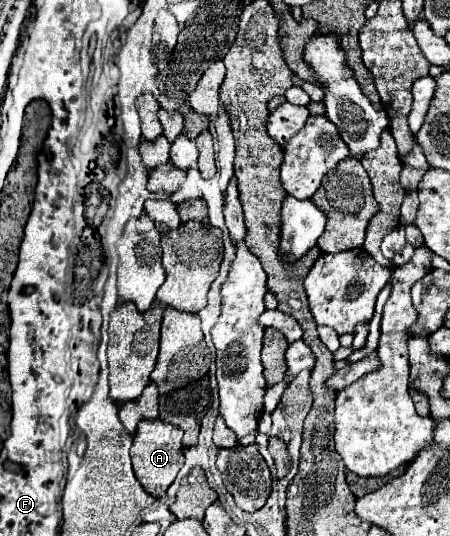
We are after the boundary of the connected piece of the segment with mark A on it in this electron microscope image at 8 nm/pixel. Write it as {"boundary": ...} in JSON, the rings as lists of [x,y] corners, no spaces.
{"boundary":[[[143,419],[137,425],[137,431],[133,435],[133,447],[131,447],[131,463],[133,463],[135,477],[139,479],[143,489],[153,497],[165,497],[169,485],[175,481],[179,469],[183,467],[181,437],[183,437],[181,429],[169,423],[163,423],[159,419],[155,421]]]}

